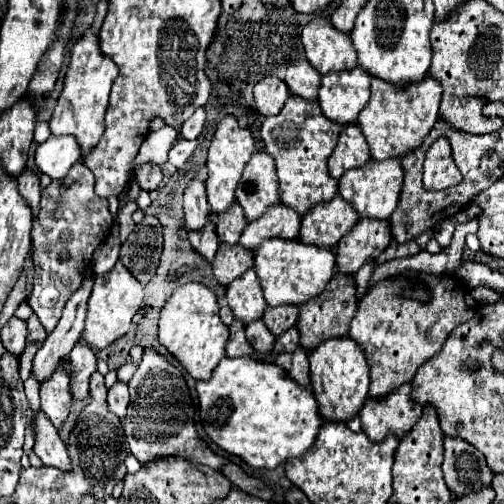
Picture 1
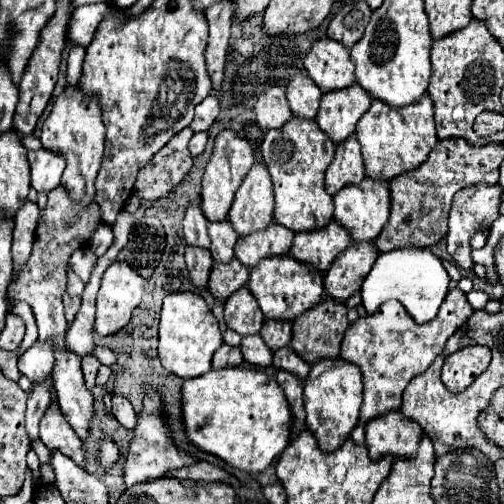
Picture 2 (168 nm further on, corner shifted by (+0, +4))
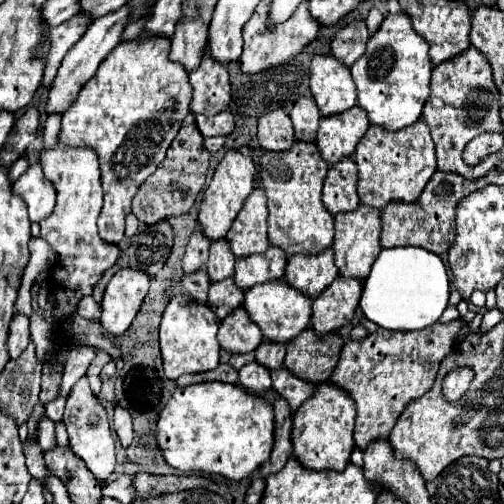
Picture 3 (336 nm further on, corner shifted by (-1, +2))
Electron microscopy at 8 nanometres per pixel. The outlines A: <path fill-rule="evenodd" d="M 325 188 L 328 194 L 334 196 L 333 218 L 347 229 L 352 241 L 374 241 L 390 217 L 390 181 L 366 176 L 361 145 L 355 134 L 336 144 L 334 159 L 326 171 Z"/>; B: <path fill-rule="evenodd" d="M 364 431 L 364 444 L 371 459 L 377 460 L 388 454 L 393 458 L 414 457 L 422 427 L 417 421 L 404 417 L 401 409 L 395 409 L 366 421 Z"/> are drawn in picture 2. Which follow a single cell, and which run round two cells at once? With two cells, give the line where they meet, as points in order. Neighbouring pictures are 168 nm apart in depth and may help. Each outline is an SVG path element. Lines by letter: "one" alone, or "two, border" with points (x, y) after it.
A: two, border (365, 175), (360, 181), (345, 184), (334, 196)
B: one

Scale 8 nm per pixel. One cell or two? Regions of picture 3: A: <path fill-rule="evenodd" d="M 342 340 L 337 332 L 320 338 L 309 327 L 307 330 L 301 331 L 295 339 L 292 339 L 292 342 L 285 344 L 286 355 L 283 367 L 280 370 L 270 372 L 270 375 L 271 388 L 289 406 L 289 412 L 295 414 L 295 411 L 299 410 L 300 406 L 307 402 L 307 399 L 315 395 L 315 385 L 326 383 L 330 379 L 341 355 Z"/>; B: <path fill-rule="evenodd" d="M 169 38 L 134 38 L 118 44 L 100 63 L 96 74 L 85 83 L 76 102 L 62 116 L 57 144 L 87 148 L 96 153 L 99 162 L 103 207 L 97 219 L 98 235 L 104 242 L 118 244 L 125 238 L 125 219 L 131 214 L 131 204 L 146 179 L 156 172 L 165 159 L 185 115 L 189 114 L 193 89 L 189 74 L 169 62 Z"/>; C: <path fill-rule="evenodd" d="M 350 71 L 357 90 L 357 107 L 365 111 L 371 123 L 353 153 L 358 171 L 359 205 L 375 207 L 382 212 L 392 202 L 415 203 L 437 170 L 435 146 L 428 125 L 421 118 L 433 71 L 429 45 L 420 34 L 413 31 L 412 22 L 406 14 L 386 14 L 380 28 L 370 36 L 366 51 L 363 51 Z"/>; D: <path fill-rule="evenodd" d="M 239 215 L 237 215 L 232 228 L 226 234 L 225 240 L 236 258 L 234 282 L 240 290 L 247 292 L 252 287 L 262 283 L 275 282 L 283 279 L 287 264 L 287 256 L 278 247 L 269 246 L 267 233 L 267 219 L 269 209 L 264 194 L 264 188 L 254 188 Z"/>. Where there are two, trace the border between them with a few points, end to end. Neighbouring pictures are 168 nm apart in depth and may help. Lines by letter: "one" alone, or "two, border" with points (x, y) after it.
A: two, border (283, 367), (298, 378), (309, 381), (314, 385)
B: one
C: two, border (421, 118), (393, 132), (382, 129), (378, 125), (371, 126)
D: two, border (269, 246), (263, 253), (249, 254), (246, 257), (236, 258)

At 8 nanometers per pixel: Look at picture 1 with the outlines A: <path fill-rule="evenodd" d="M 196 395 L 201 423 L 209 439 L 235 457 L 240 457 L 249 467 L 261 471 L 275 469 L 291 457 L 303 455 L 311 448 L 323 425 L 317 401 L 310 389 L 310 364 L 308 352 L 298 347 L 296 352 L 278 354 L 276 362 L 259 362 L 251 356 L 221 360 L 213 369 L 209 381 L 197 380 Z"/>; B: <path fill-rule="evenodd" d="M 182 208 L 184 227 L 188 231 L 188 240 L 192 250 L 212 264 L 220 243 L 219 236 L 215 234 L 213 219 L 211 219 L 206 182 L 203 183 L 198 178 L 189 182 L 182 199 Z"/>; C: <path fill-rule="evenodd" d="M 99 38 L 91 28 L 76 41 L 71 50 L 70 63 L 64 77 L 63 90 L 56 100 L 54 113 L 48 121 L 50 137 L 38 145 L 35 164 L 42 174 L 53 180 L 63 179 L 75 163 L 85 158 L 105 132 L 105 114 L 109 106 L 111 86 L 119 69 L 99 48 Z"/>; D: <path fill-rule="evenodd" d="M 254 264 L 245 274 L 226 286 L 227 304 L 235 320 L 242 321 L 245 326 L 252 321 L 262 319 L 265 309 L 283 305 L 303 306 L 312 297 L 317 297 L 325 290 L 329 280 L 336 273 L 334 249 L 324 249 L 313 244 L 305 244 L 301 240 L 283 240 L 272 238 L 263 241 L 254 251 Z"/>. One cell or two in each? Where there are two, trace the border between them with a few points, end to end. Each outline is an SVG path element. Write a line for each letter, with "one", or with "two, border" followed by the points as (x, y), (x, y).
A: two, border (275, 363), (297, 383), (309, 388)
B: two, border (210, 219), (201, 229), (188, 232)
C: two, border (50, 136), (71, 135), (76, 140), (81, 158)
D: two, border (252, 267), (258, 278), (262, 289), (262, 296), (267, 306)

